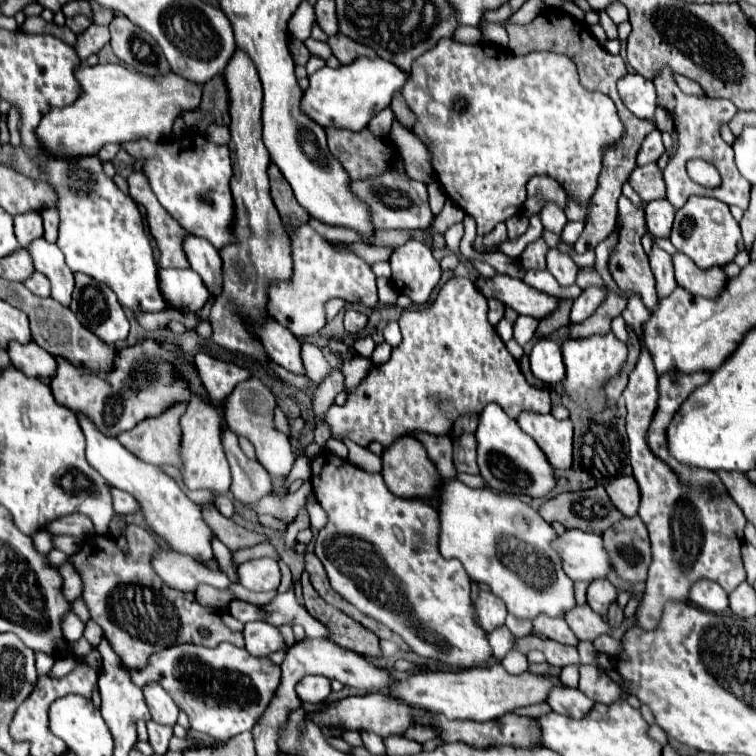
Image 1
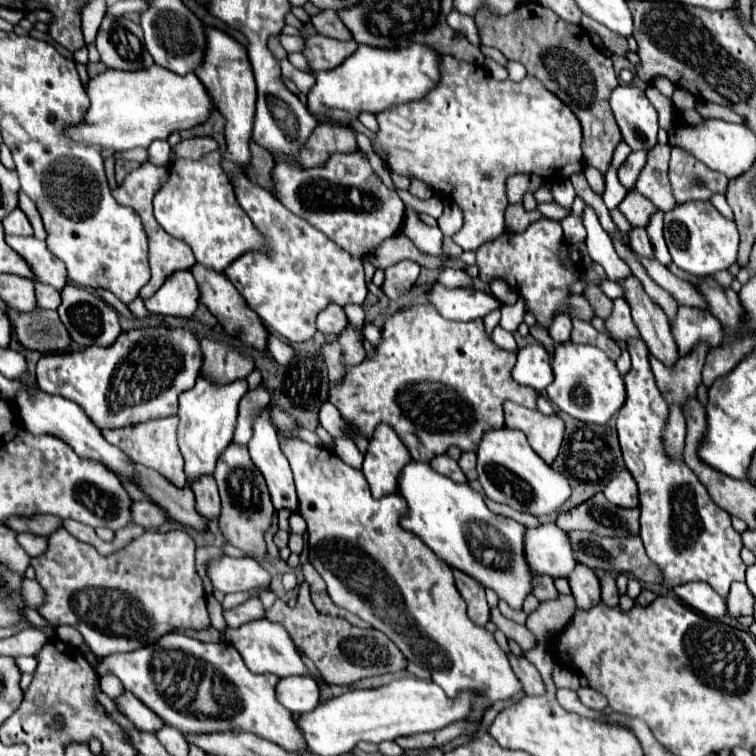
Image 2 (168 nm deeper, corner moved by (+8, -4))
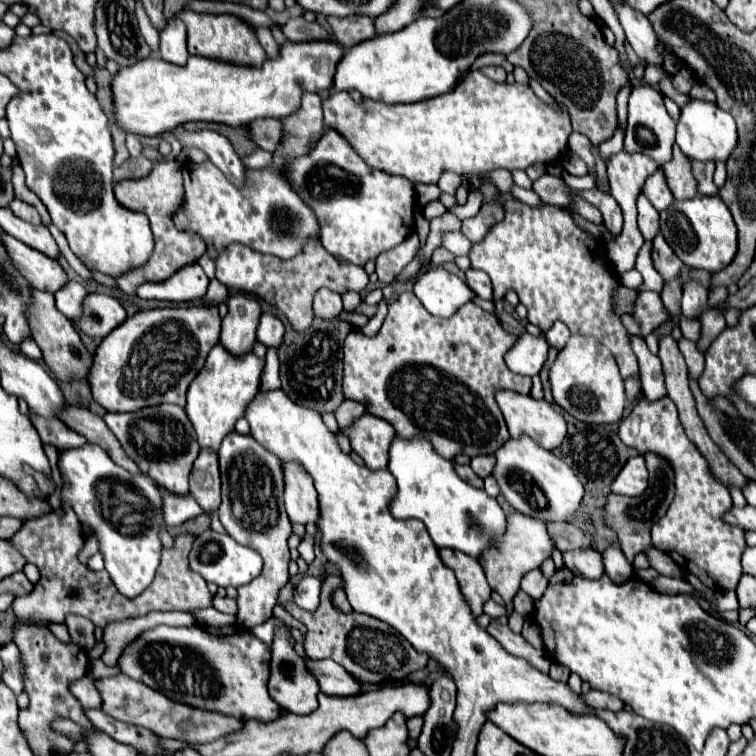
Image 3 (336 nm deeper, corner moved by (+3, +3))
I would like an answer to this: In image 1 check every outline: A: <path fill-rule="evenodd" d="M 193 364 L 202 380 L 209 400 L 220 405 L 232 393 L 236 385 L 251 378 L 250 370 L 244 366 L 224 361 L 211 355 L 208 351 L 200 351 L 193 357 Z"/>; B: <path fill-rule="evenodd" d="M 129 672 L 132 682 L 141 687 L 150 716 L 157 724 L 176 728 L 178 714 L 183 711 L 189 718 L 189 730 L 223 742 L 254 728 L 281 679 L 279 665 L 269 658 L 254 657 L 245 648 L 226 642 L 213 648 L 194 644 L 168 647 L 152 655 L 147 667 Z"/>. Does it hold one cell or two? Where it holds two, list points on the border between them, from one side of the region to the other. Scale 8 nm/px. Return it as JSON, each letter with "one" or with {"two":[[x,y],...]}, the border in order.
{"A":"one","B":{"two":[[142,687],[151,679],[157,681],[179,711]]}}

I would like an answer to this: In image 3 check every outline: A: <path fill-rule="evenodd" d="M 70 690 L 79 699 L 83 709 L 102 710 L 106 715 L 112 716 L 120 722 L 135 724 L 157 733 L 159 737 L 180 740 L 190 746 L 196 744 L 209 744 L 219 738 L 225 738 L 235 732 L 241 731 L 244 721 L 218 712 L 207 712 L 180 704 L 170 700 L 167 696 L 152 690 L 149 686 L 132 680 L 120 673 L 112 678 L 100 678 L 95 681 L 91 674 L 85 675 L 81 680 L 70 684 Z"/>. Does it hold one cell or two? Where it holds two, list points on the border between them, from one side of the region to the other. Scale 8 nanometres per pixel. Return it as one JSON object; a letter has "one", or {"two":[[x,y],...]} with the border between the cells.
{"A":{"two":[[96,681],[95,684],[101,699],[102,709]]}}

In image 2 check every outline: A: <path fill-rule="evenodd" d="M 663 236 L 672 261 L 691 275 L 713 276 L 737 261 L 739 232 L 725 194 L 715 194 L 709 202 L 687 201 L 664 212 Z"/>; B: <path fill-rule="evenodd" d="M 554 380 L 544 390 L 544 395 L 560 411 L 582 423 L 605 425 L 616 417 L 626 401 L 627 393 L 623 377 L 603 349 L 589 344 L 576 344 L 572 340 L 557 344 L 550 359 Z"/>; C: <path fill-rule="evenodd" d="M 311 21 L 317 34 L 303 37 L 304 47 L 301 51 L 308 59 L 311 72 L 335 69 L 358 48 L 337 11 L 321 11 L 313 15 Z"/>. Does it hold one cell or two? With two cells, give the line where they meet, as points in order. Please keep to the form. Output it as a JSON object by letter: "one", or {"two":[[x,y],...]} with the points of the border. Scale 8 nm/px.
{"A":{"two":[[709,201],[723,216],[732,220]]},"B":"one","C":{"two":[[317,34],[324,34],[339,40],[352,40]]}}

